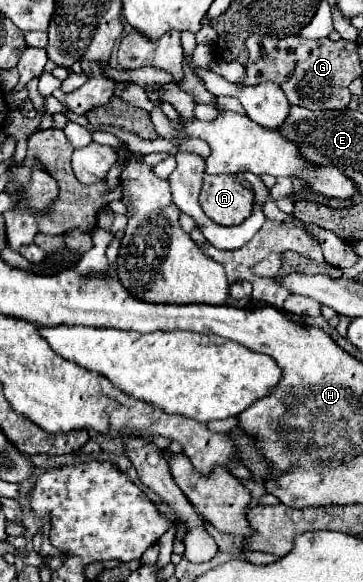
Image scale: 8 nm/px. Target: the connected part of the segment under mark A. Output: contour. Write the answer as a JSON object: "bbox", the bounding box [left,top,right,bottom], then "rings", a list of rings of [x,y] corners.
{"bbox":[201,174,253,226],"rings":[[[205,174],[201,206],[211,220],[223,226],[241,224],[245,218],[251,216],[253,192],[245,188],[235,176]]]}

